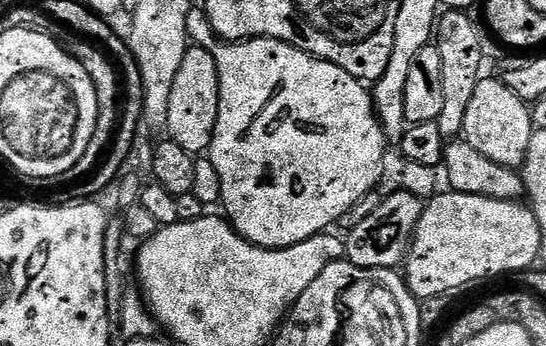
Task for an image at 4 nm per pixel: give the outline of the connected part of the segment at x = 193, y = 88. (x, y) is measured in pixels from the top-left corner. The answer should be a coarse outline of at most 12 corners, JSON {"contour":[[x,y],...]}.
{"contour":[[192,45],[169,95],[170,141],[203,156],[219,111],[210,49]]}

